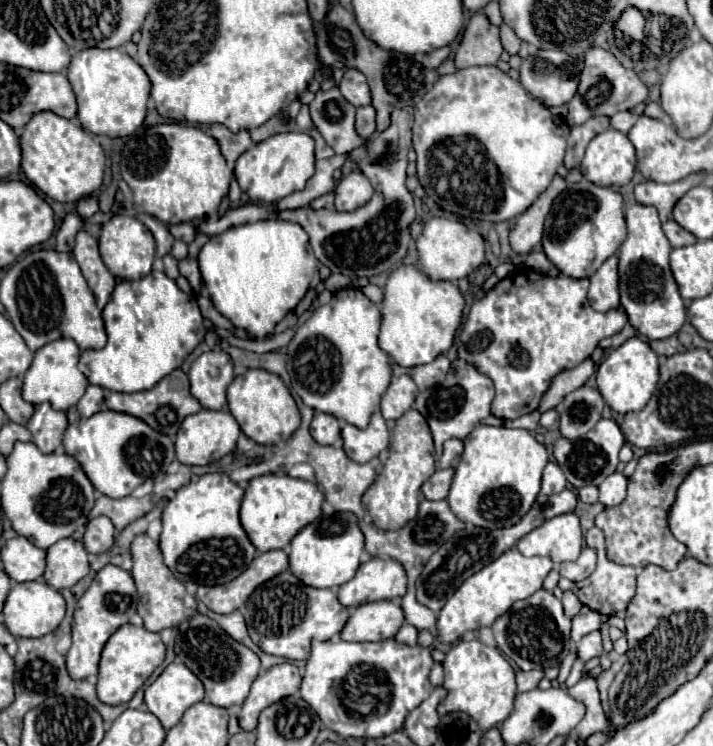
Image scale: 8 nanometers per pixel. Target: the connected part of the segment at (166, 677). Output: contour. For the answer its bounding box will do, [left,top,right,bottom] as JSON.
[144,664,204,730]

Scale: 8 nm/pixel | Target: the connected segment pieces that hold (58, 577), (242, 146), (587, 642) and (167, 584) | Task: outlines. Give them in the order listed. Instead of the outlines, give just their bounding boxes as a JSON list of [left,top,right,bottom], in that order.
[[44,538,90,590],[210,124,252,168],[574,630,602,662],[132,534,196,632]]

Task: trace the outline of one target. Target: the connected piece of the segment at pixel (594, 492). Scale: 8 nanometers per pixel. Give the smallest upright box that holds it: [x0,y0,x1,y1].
[578,486,598,504]

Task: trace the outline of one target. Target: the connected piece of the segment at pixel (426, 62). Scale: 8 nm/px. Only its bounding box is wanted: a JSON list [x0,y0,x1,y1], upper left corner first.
[422,46,450,68]

